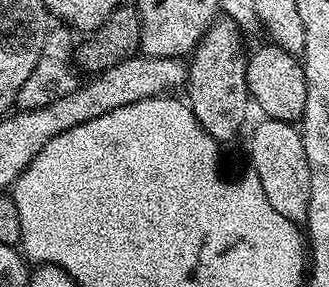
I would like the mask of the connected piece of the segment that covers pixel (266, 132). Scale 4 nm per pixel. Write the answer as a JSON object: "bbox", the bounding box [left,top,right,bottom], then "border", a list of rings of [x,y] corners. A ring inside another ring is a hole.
{"bbox":[249,118,311,225],"border":[[[264,118],[249,141],[250,168],[259,176],[267,201],[285,219],[303,225],[311,197],[309,165],[305,158],[300,130],[292,123]]]}

